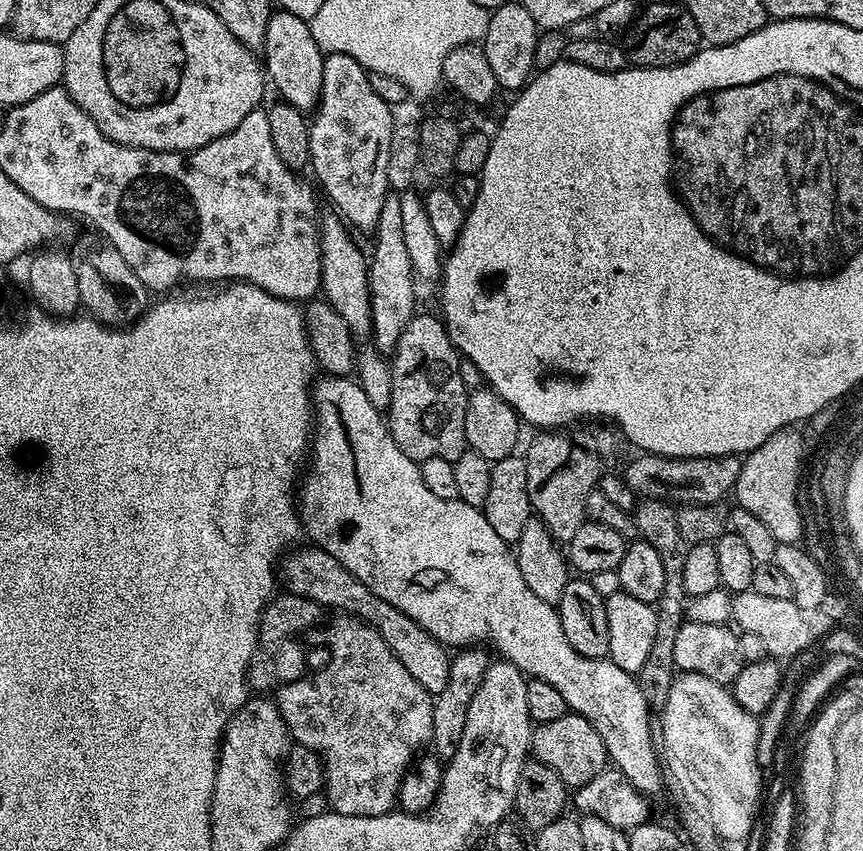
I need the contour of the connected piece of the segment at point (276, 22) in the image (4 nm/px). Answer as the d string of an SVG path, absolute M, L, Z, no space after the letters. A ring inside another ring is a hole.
M283 10L273 11L266 26L262 56L266 61L267 79L271 87L272 84L276 87L276 92L280 95L277 97L283 103L297 108L300 113L311 113L320 103L322 66L325 57L318 42L314 42L311 23ZM266 59L268 59L268 64Z

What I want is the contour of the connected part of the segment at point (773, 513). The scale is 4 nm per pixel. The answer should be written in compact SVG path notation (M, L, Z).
M776 432L762 446L743 457L738 482L734 489L735 503L750 510L754 518L759 518L774 534L777 544L795 540L794 533L801 532L798 509L792 504L792 488L796 488L796 468L800 457L798 437L785 432Z

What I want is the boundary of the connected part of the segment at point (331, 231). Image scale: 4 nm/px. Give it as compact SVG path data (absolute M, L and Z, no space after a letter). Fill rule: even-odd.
M331 214L319 221L320 225L320 287L323 299L346 322L353 337L364 338L372 335L370 314L370 290L368 289L368 260L352 241L349 225L339 215Z

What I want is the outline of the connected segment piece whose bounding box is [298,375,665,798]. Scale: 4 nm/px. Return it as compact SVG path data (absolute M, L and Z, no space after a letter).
M325 375L323 379L317 379L311 389L314 409L314 439L310 444L312 465L309 466L305 476L303 473L298 484L298 515L303 531L312 539L309 541L315 547L325 548L327 552L334 554L334 558L338 558L338 562L342 562L342 566L346 566L346 570L350 570L350 574L354 574L358 578L358 582L370 586L370 590L374 590L374 594L378 594L378 598L382 598L382 602L390 602L390 606L394 606L398 610L402 610L402 614L414 618L414 622L418 622L418 626L422 626L422 630L429 632L438 643L452 650L463 650L469 646L483 645L485 643L483 640L489 640L500 651L499 655L520 669L525 677L550 682L550 686L554 686L554 690L558 690L558 694L562 694L562 698L566 698L569 709L573 713L577 712L580 715L577 717L583 723L594 726L594 730L598 730L598 738L602 738L608 751L608 759L616 771L624 775L636 787L637 792L642 792L649 798L655 797L654 794L663 786L665 777L662 775L662 760L658 755L657 745L654 743L654 720L648 714L648 703L646 698L642 698L642 690L638 686L635 675L626 670L618 670L618 666L614 666L614 662L610 659L595 660L578 654L578 650L574 650L574 646L570 646L570 642L566 642L566 633L562 630L559 611L553 605L542 602L529 586L526 586L513 549L502 538L498 538L498 534L494 534L490 522L486 522L483 511L459 499L438 498L433 492L426 490L426 482L422 482L419 463L411 460L406 454L402 454L402 450L394 442L392 433L388 431L385 417L377 408L370 406L370 402L366 398L366 390L362 390L360 383L346 376Z

